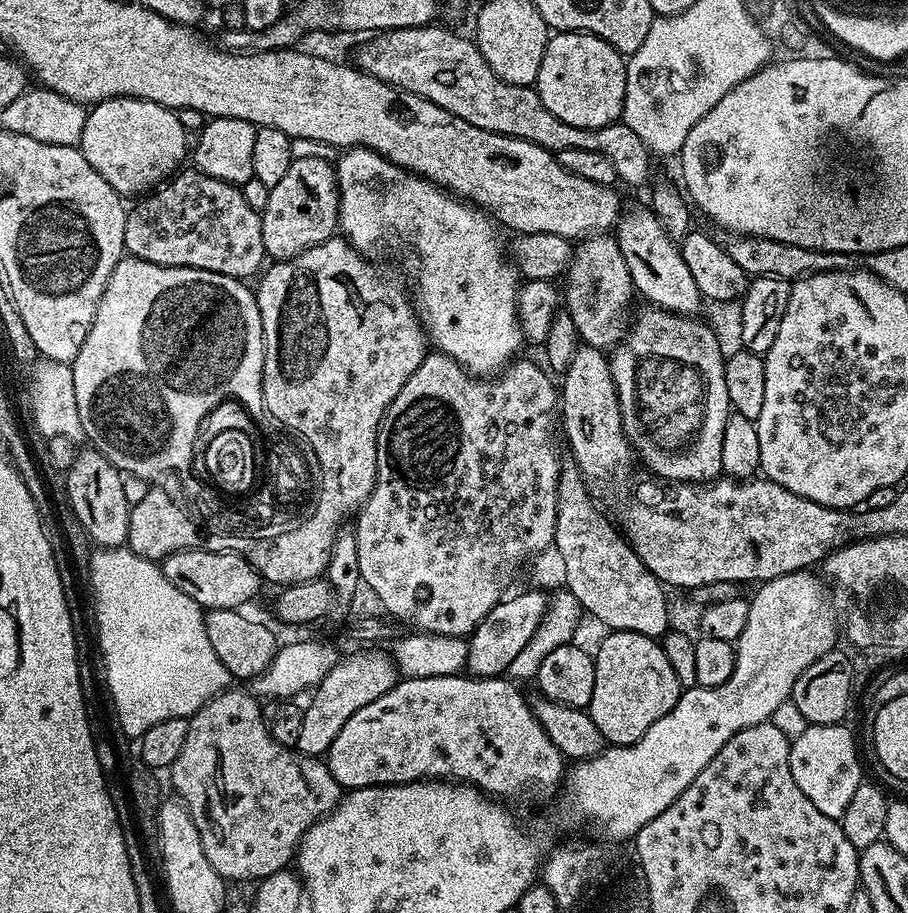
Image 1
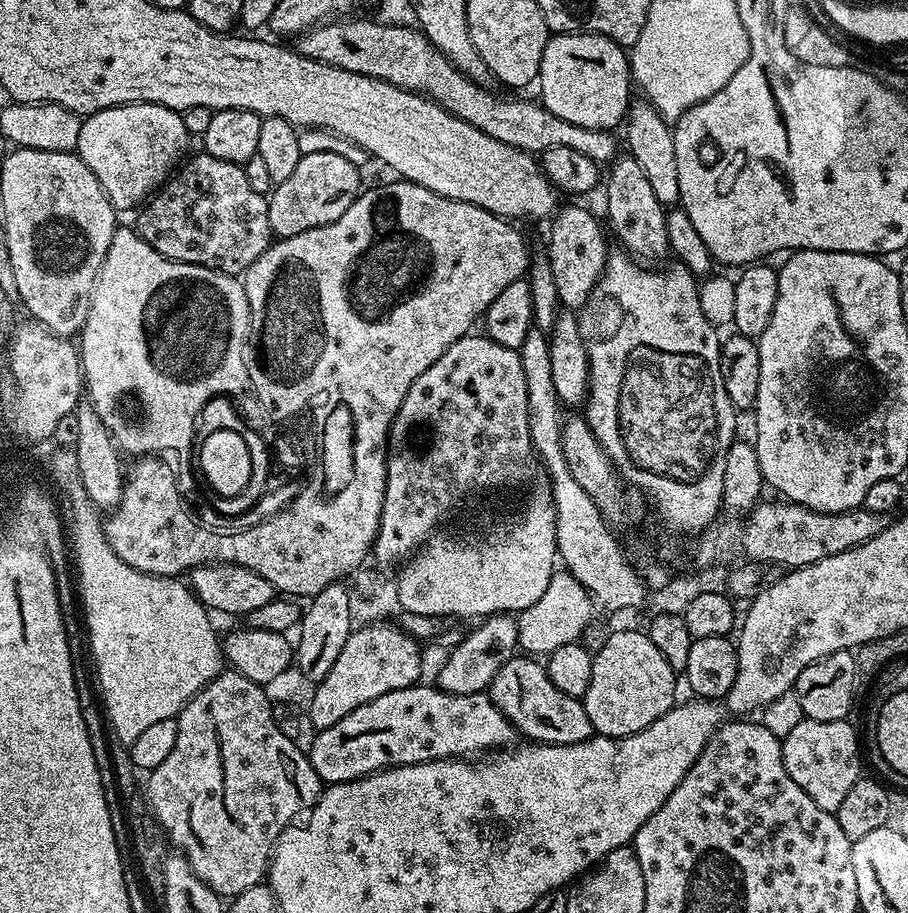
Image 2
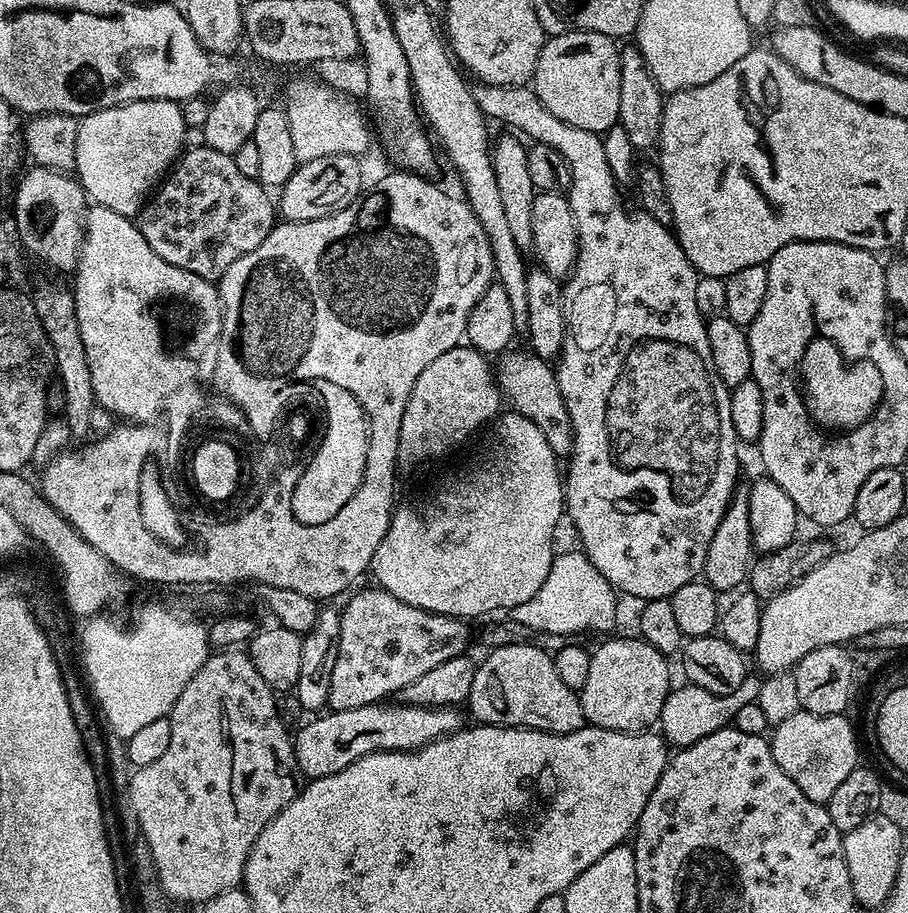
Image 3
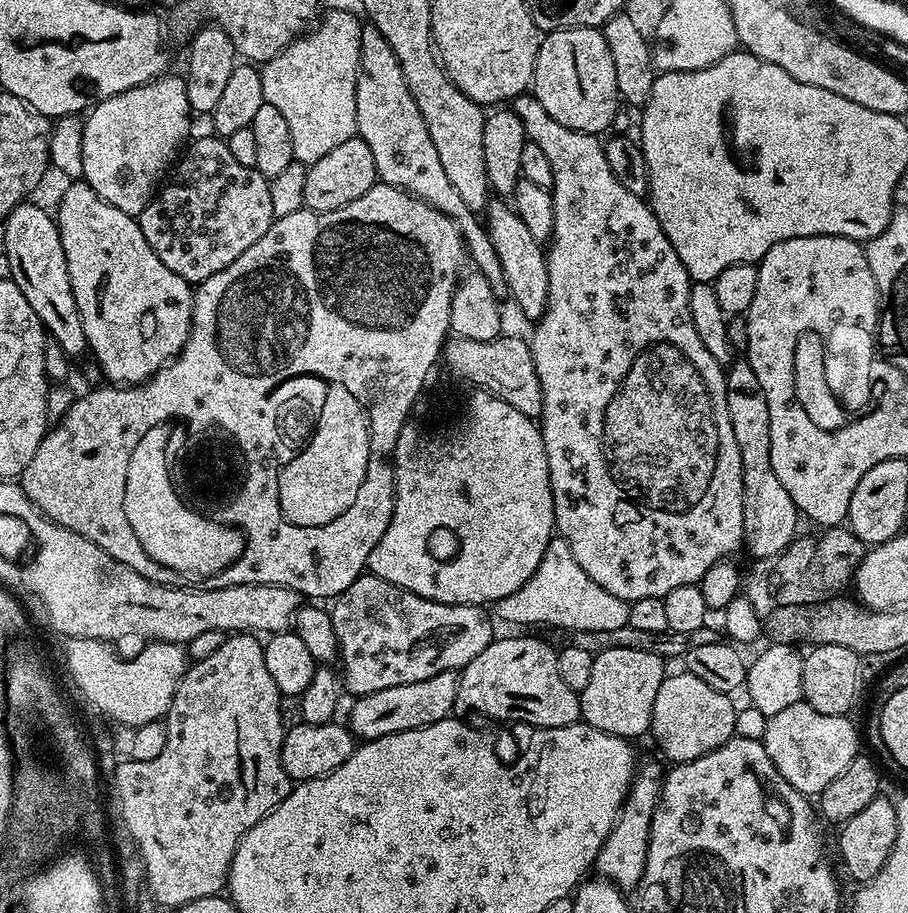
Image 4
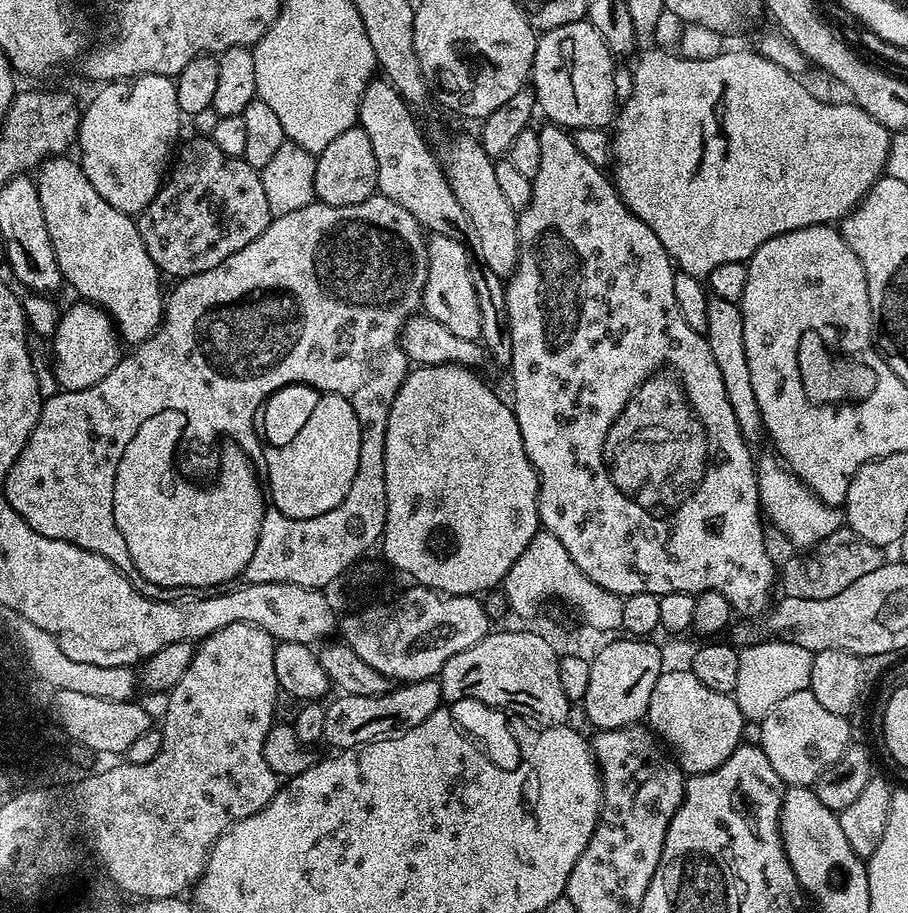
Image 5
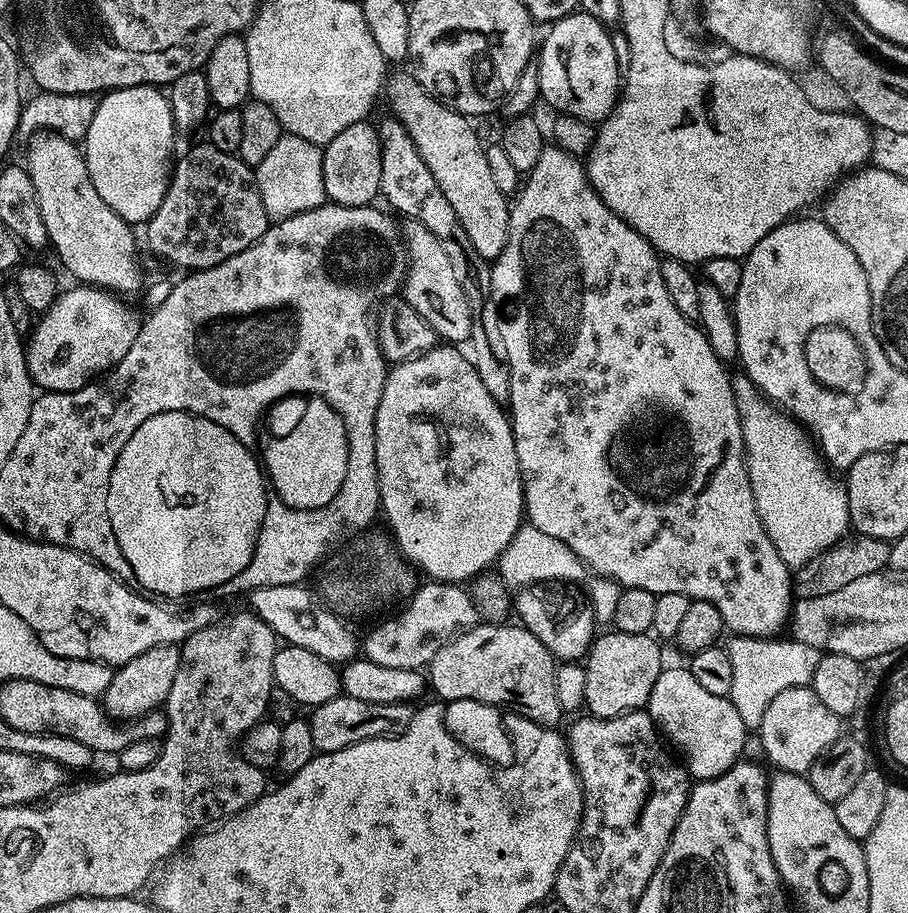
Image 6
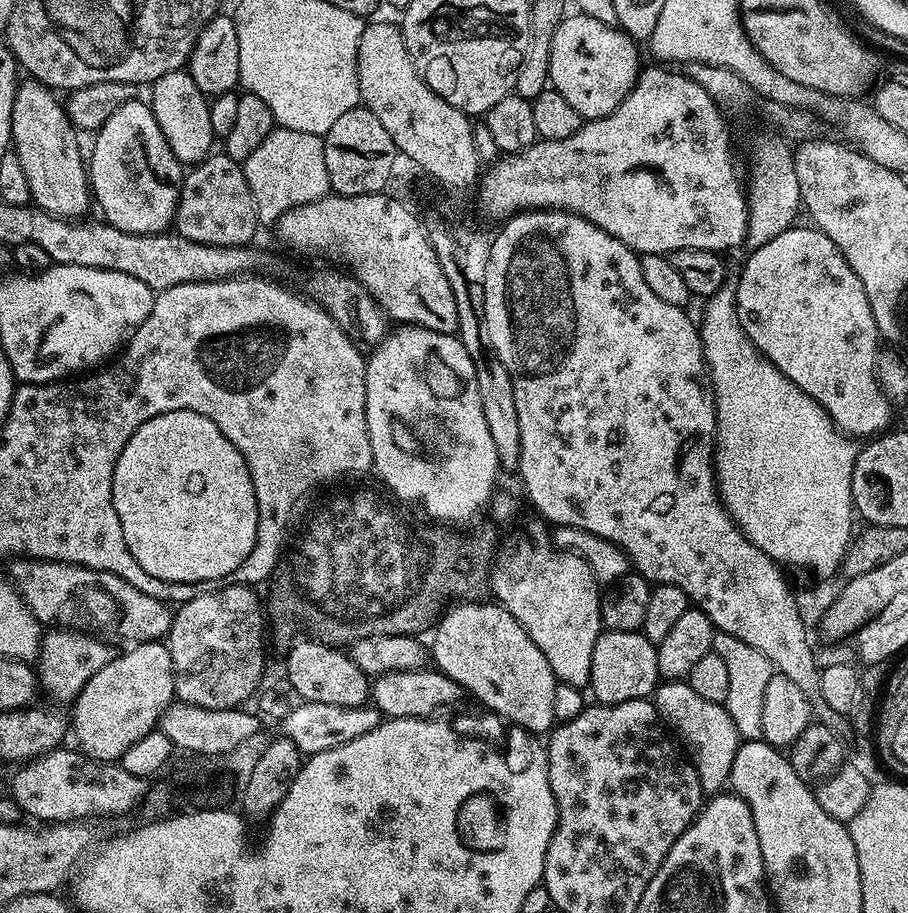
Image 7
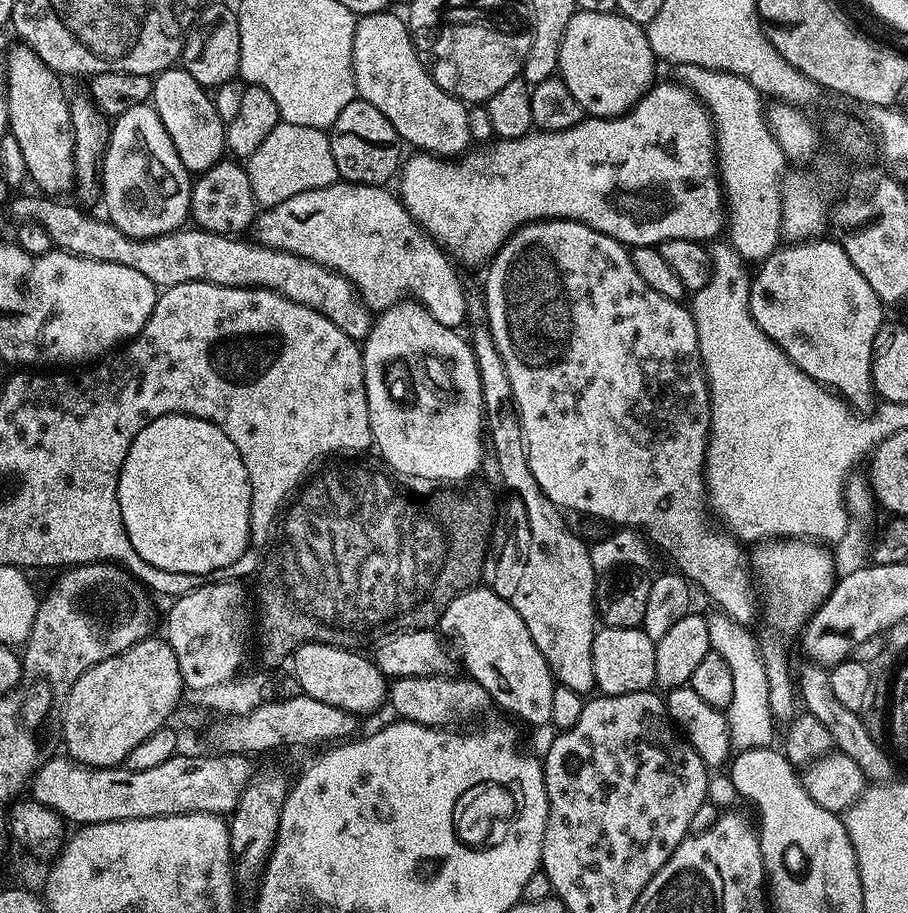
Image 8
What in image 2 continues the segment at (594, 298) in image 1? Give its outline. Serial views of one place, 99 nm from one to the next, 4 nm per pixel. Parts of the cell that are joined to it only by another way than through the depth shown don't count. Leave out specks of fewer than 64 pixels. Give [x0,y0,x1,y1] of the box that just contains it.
[546,202,610,310]

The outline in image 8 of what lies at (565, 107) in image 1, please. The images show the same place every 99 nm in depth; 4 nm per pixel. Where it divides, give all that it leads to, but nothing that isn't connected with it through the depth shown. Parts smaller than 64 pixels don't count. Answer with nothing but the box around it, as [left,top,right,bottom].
[558,10,658,118]

